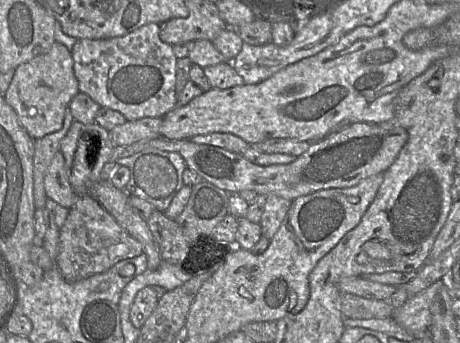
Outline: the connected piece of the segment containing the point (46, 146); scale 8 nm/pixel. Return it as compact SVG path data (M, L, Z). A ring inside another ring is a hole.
M68 107L62 128L34 141L33 195L36 209L46 207L48 197L45 191L44 177L55 154L60 152L61 140L66 136L73 121L75 120Z

